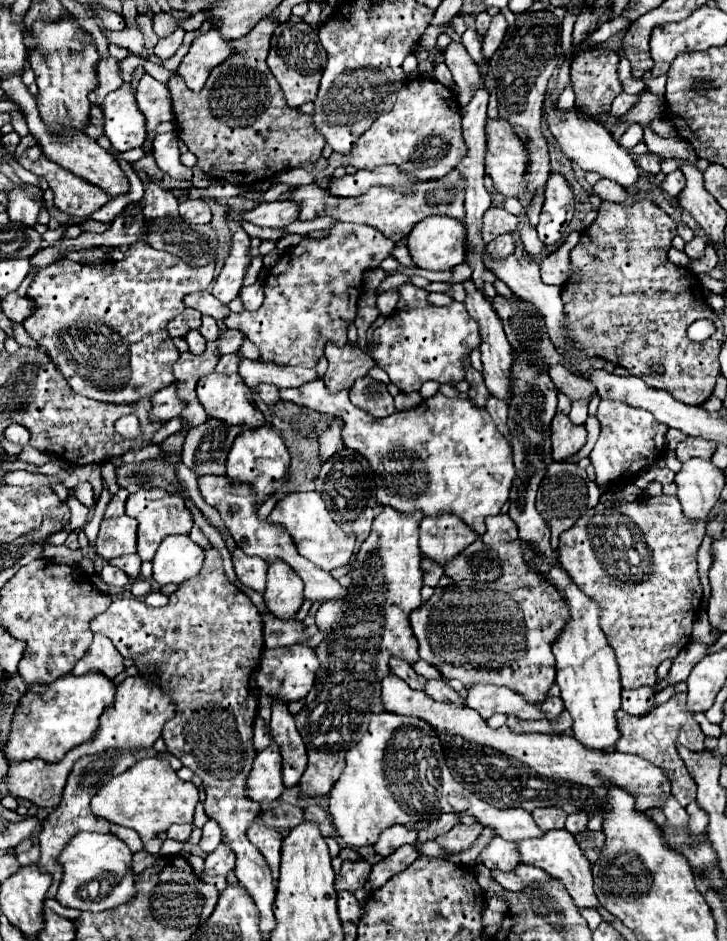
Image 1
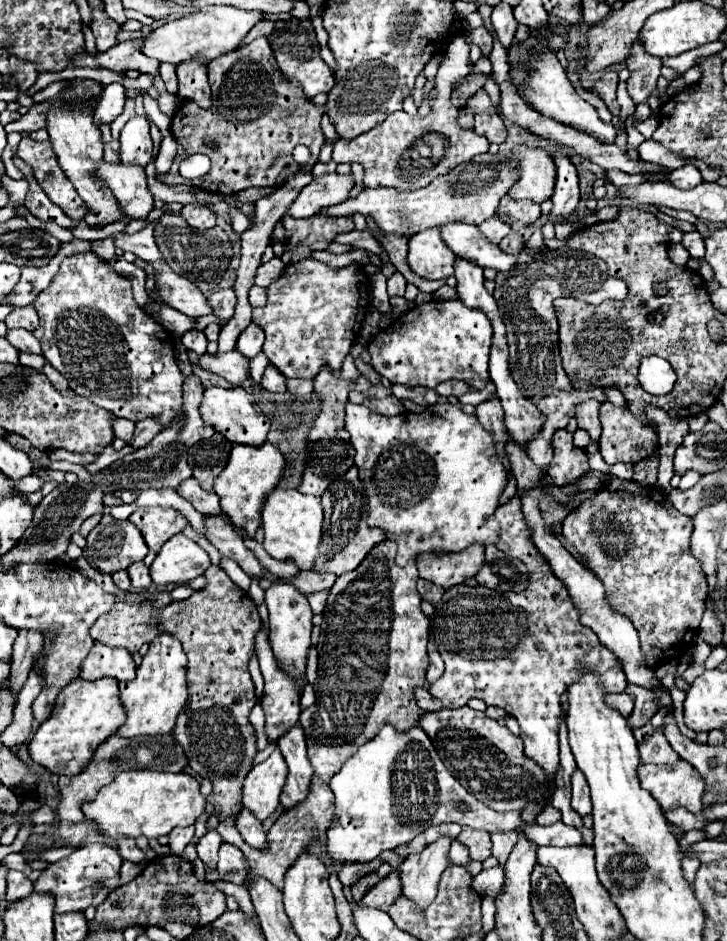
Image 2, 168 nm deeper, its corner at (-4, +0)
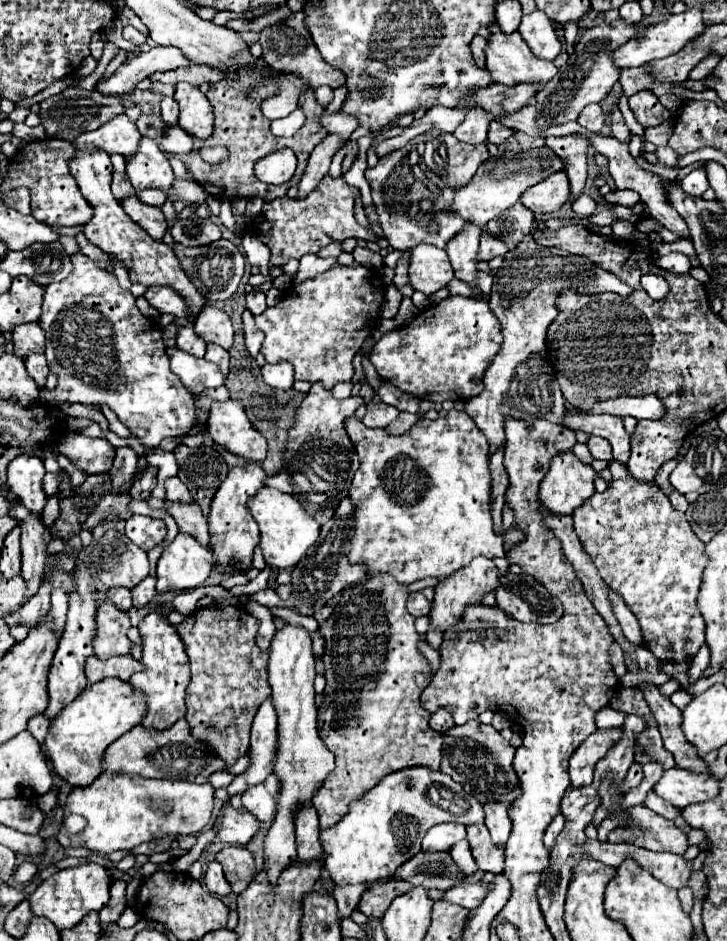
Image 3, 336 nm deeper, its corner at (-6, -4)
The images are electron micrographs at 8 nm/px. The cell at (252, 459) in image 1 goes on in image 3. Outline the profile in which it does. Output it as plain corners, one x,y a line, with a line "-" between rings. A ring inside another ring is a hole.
247,462
245,466
235,466
229,470
227,478
215,492
211,512
209,512
209,530
211,530
211,550
215,556
217,570
235,572
239,568
249,568
253,560
253,548
259,544
259,526
253,520
247,502
259,488
265,486
267,472
259,462

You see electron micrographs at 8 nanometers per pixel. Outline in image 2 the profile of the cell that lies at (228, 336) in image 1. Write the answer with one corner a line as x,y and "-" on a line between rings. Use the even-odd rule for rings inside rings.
251,322
251,324
241,332
241,336
239,336
239,340
237,340
237,350
239,350
243,356
253,358
255,354
261,352
263,340
265,340
263,330
261,330
255,322

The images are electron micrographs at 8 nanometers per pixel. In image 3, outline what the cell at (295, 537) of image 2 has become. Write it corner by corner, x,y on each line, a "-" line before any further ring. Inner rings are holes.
263,486
259,494
255,494
249,502
251,516
257,520
261,530
261,550
265,556
265,562
271,568
293,568
297,562
305,556
307,548
315,544
319,538
319,522
301,506
301,502
293,494
279,492
275,488

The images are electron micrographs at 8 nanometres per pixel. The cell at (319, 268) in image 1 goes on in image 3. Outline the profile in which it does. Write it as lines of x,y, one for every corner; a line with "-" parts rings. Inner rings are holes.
333,266
331,270
293,284
273,308
255,316
257,328
265,334
261,354
269,364
289,362
295,368
295,380
323,382
325,388
333,388
337,382
349,382
355,374
353,356
359,352
363,340
369,336
371,328
379,320
381,304
385,300
385,288
381,278
373,278
371,270
365,266

